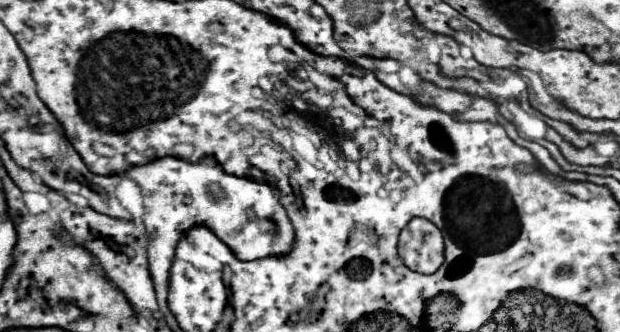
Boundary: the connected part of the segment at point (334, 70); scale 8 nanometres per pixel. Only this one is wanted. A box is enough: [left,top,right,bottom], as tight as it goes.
[315,57,343,77]

